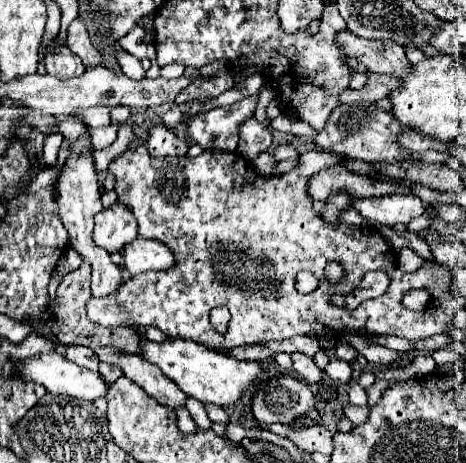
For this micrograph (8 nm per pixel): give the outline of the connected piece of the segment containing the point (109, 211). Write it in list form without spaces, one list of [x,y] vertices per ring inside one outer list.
[[[120,200],[110,208],[100,210],[96,216],[94,228],[94,242],[106,248],[110,254],[120,252],[126,242],[136,236],[136,220],[134,212],[124,206]]]

